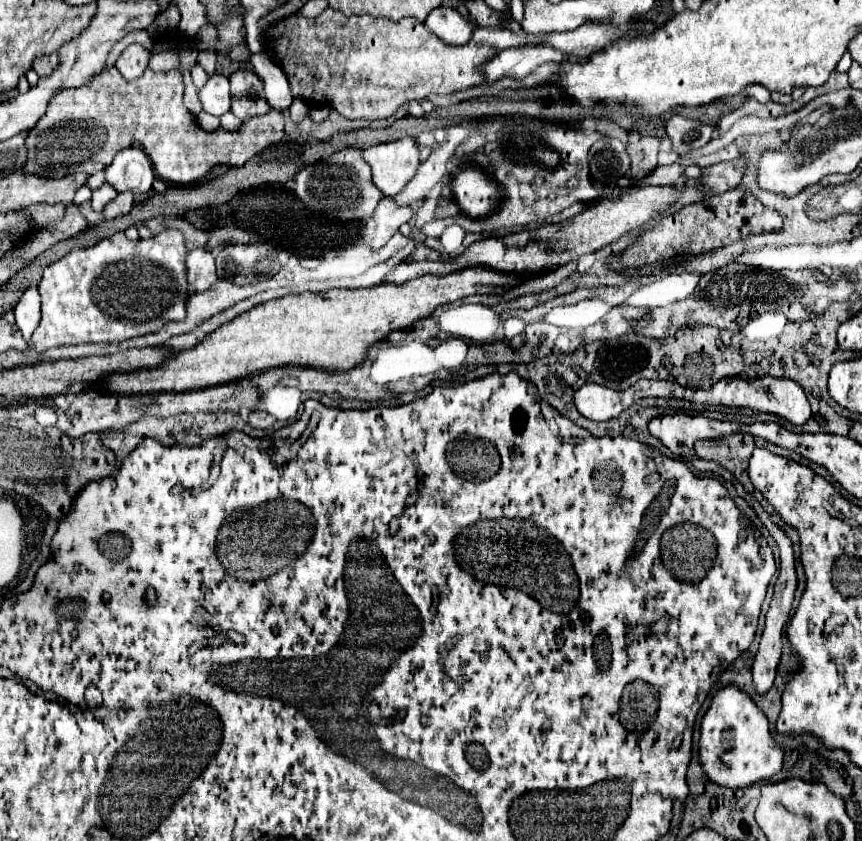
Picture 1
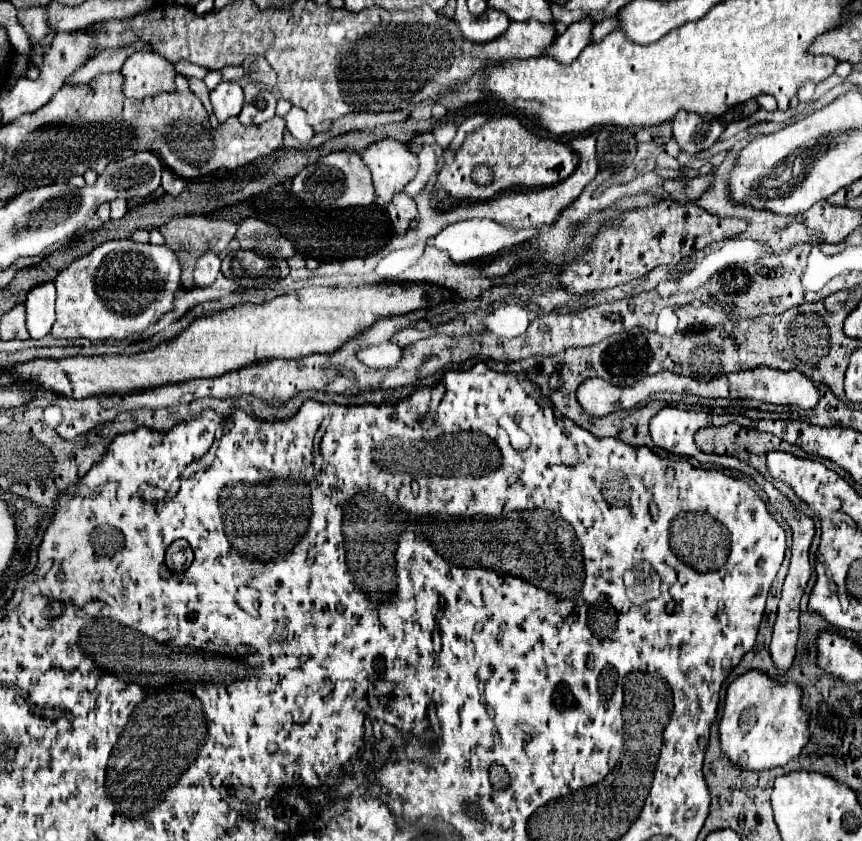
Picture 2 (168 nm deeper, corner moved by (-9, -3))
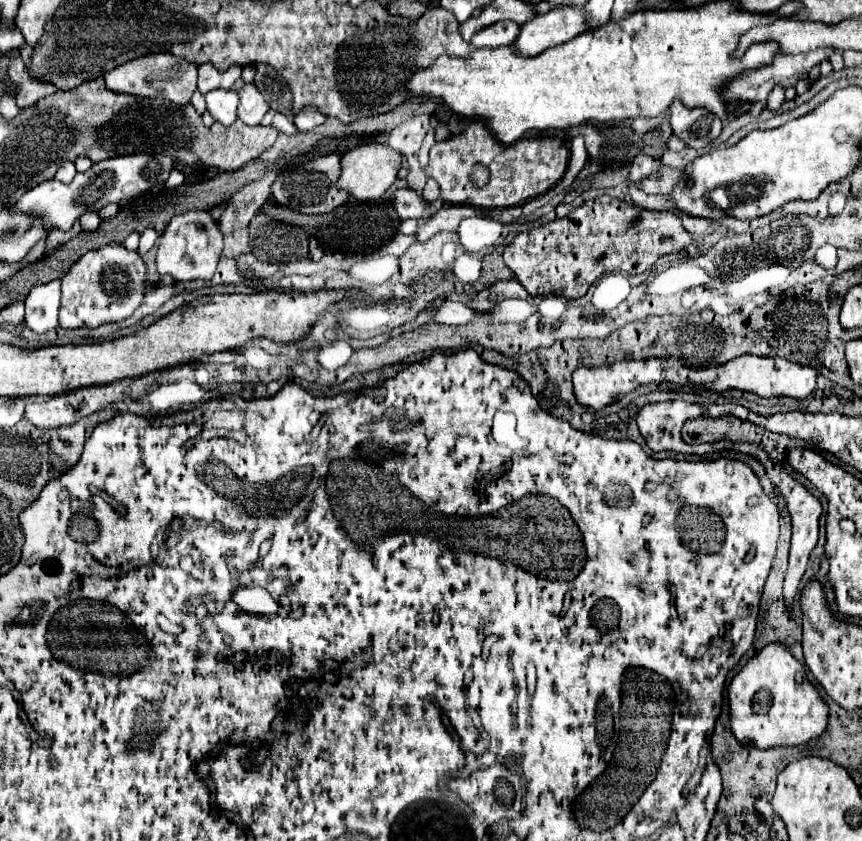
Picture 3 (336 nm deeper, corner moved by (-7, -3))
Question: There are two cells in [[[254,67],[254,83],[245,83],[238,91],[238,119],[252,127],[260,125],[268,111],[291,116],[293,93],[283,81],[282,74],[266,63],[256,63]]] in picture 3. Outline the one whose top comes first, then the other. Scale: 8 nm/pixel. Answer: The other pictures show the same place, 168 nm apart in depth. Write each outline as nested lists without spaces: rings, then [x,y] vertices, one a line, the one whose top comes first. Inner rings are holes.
[[[256,63],[254,67],[256,68],[255,87],[263,95],[270,111],[291,116],[293,93],[283,81],[282,74],[273,65],[266,63]]]
[[[246,84],[238,91],[238,119],[249,126],[260,125],[263,116],[270,111],[268,103],[263,99],[255,84]]]

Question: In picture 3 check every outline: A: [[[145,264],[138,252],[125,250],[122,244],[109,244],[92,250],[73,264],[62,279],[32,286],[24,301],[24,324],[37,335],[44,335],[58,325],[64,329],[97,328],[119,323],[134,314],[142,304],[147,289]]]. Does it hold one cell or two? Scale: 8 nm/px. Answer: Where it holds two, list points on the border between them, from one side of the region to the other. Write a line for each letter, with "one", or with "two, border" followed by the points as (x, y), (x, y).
A: two, border (61, 279), (61, 293), (57, 310), (58, 324)

